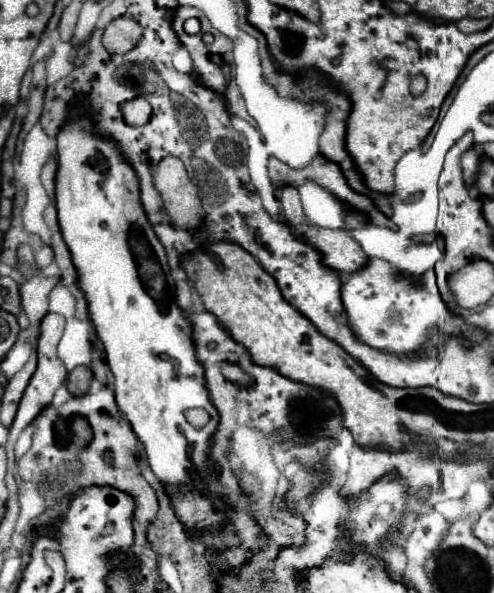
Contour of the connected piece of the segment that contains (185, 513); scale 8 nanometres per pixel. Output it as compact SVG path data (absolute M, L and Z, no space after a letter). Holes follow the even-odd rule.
M85 109L73 111L67 125L57 135L57 151L59 171L55 178L55 205L59 213L59 229L63 241L69 247L71 261L77 269L77 283L85 293L91 323L95 325L97 337L105 349L105 359L113 373L117 405L129 419L139 441L143 443L147 461L161 485L165 485L181 523L193 535L201 535L205 529L221 527L227 521L229 511L217 511L209 497L189 489L191 477L213 475L207 463L207 455L209 439L215 433L219 415L207 395L203 367L195 359L191 325L175 303L175 281L169 273L163 245L153 233L151 223L147 221L147 215L143 211L137 175L123 159L113 141L95 137L93 119L91 115L85 115ZM191 407L201 407L211 415L209 423L203 429L195 429L187 423L183 411Z

